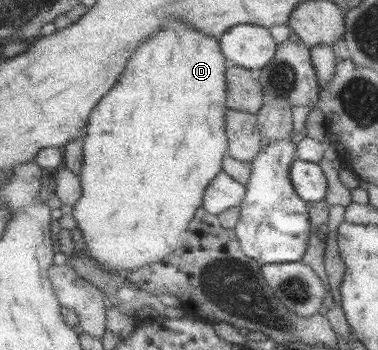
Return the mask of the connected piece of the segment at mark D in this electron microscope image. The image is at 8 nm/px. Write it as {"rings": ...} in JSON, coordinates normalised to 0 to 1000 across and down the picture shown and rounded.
{"rings":[[[452,51],[426,91],[368,131],[368,143],[339,180],[336,206],[325,211],[325,223],[249,314],[235,380],[225,394],[228,474],[214,497],[222,560],[196,591],[196,617],[212,640],[209,651],[222,660],[233,723],[275,766],[328,783],[347,780],[410,749],[429,749],[479,706],[497,660],[505,657],[508,634],[519,623],[526,594],[537,589],[537,560],[548,531],[558,526],[577,494],[590,489],[590,460],[603,446],[606,409],[598,366],[598,314],[603,314],[598,200],[603,183],[577,109],[534,97],[511,74],[500,74],[468,51]]]}

